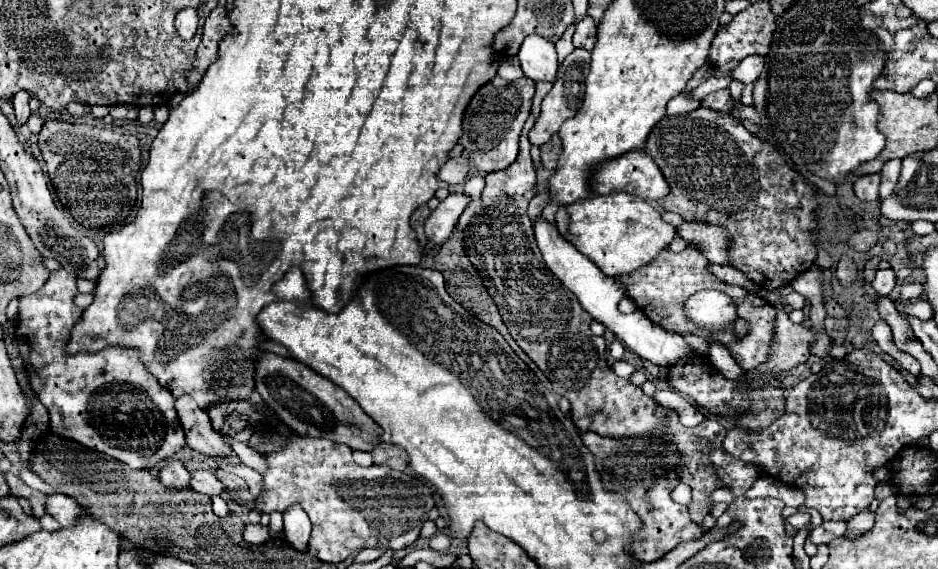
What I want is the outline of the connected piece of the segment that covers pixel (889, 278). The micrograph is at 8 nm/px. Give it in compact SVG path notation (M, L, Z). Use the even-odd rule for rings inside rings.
M886 268L886 270L878 270L876 276L874 276L874 290L880 294L880 296L888 296L892 290L894 290L894 284L896 284L896 278L894 278L894 270L892 268Z

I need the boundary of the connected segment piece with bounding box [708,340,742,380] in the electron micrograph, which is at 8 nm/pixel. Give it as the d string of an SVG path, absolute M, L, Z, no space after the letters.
M712 340L710 344L710 352L708 352L708 358L710 358L710 364L716 368L716 370L720 370L724 376L728 376L728 378L740 378L740 374L742 374L742 370L738 368L738 364L730 358L730 352L726 350L726 346L722 344L722 342L718 342L718 340Z

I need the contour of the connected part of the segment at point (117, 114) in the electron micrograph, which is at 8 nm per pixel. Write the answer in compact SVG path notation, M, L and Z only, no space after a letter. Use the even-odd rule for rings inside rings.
M128 104L110 106L110 116L112 118L122 118L122 120L136 120L138 118L138 108L132 108Z

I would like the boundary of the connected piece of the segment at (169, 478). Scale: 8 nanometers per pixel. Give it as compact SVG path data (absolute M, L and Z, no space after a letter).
M176 458L166 460L166 466L162 466L158 478L166 488L190 488L190 472Z

